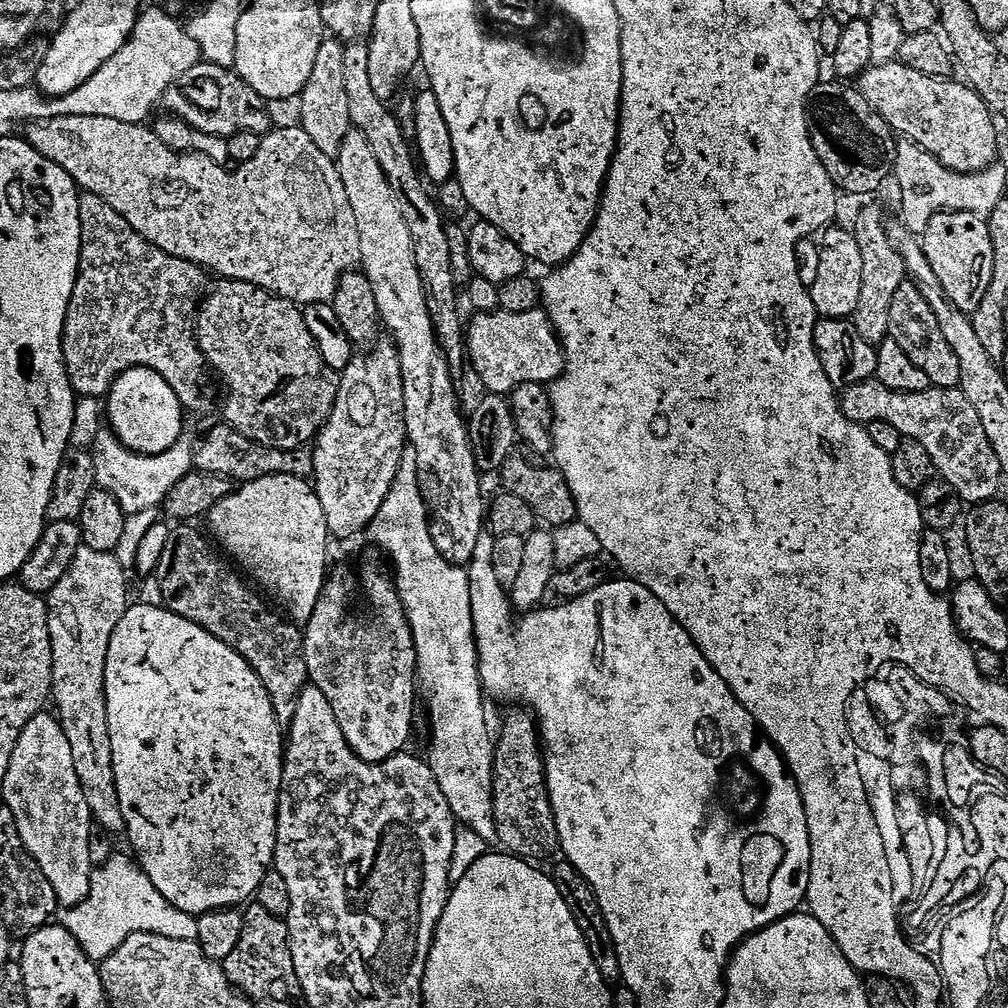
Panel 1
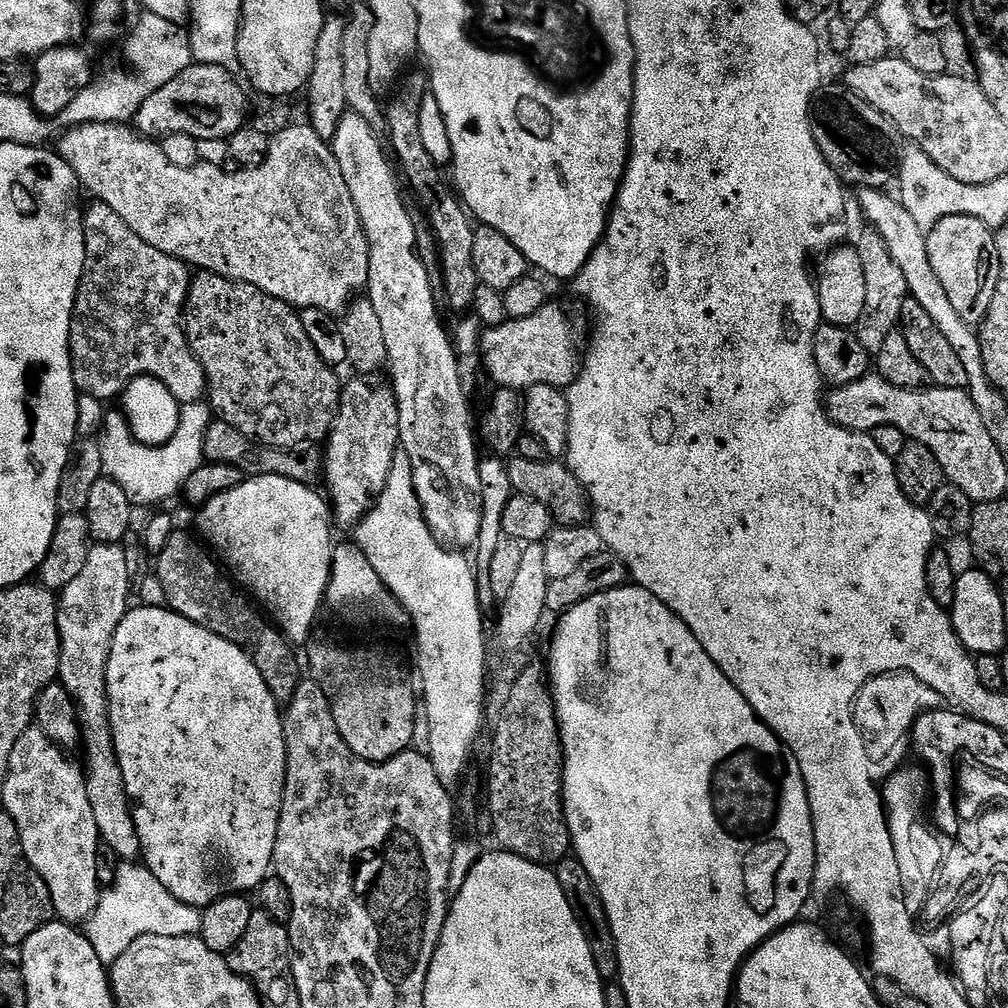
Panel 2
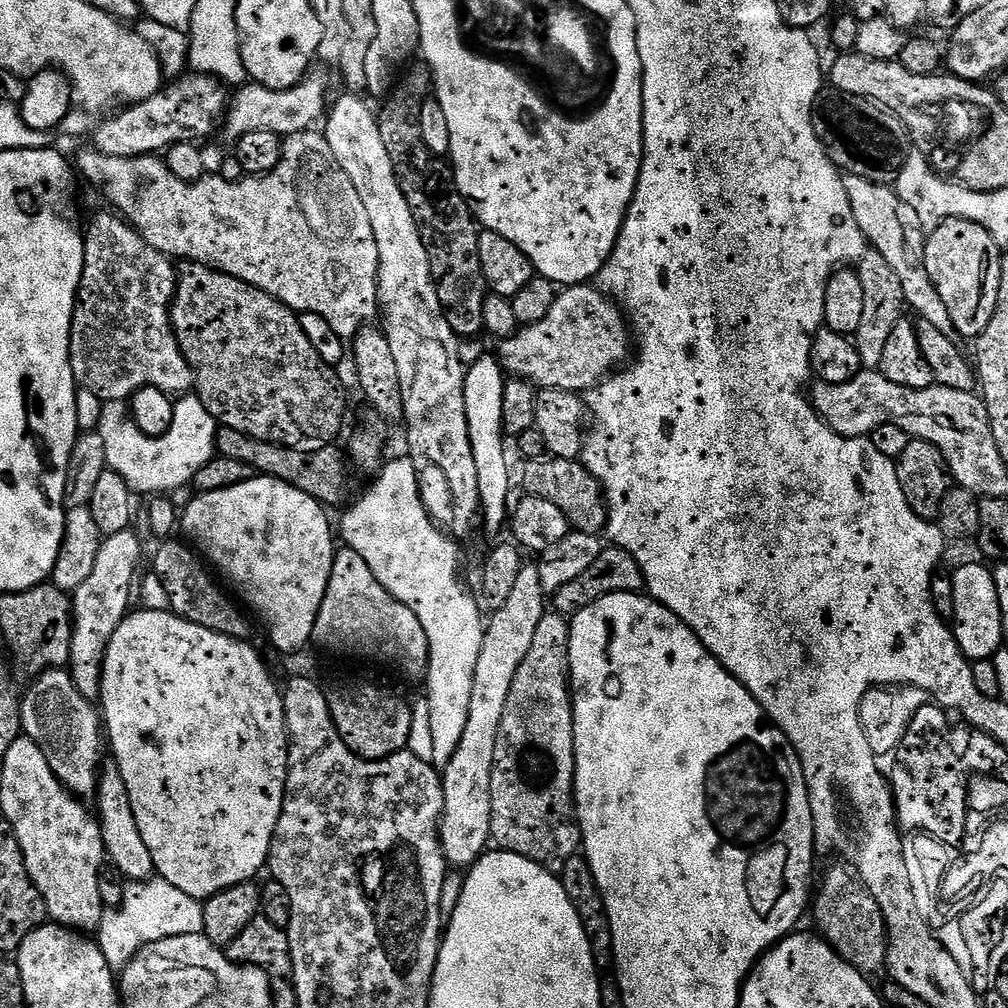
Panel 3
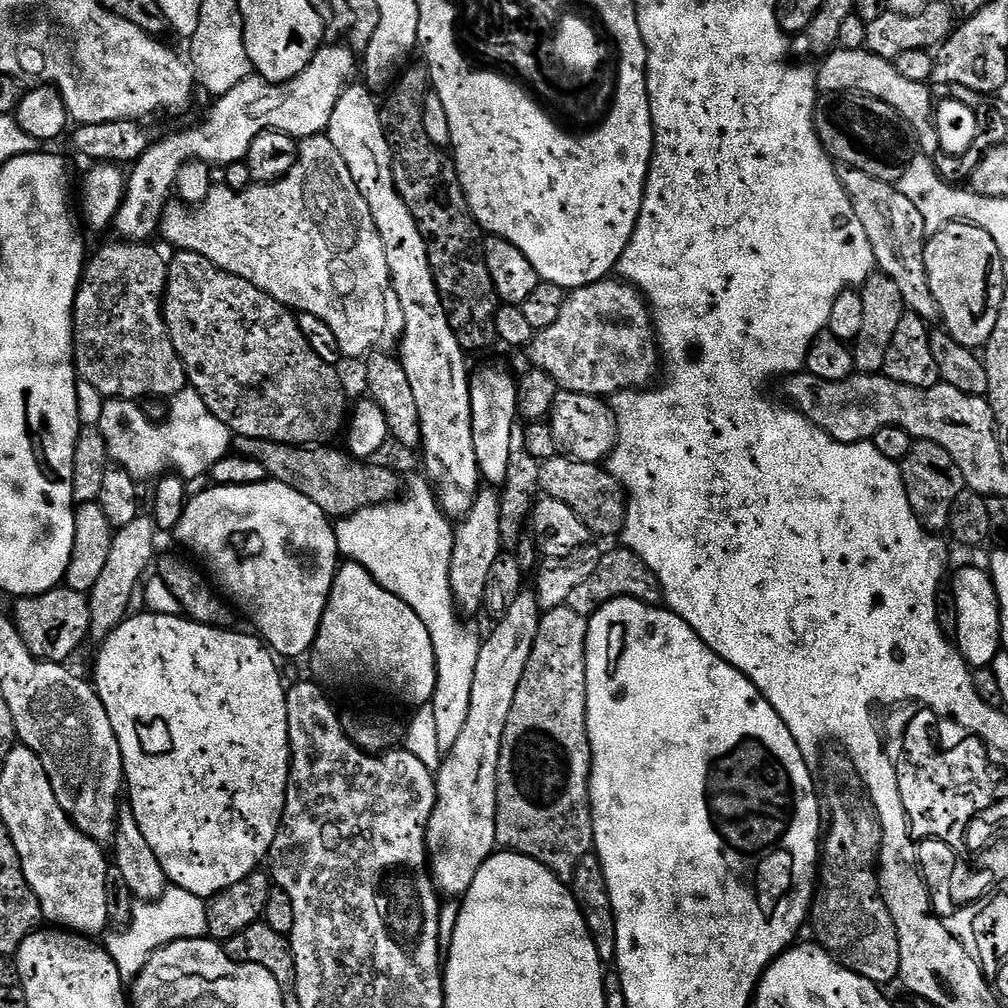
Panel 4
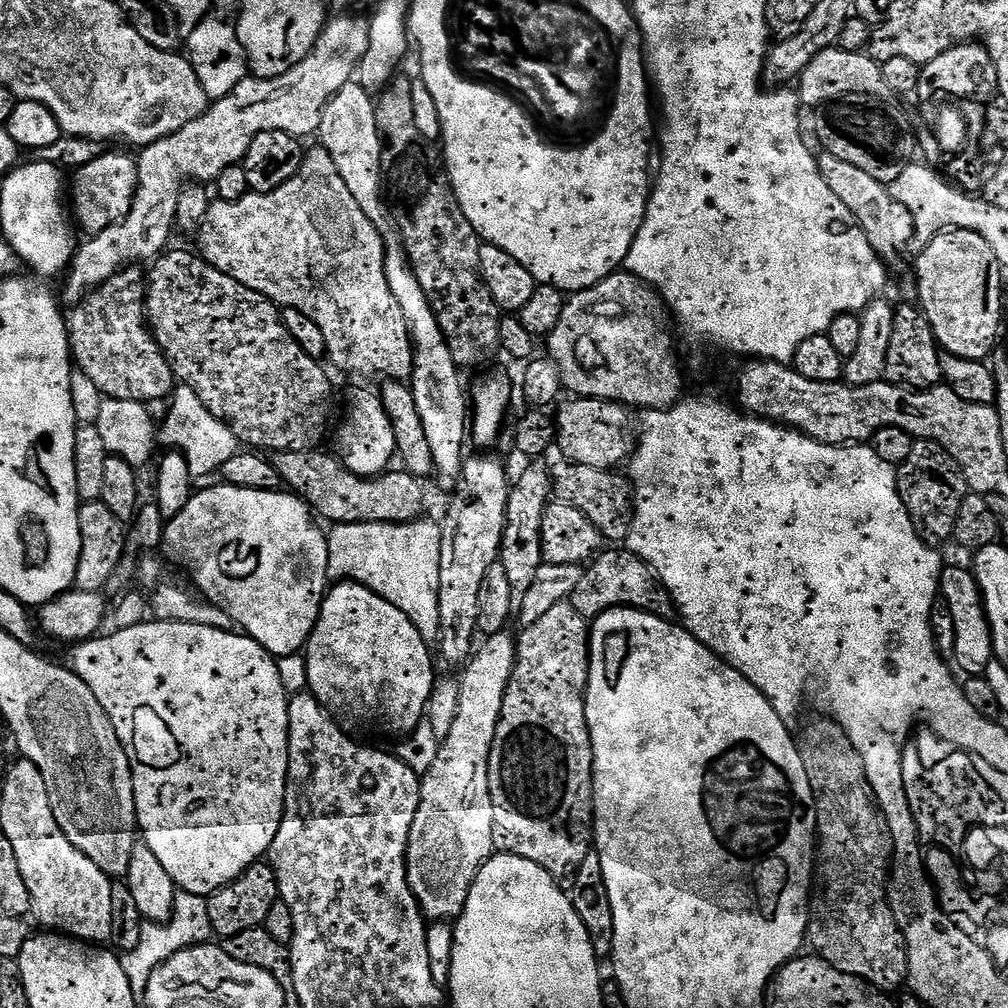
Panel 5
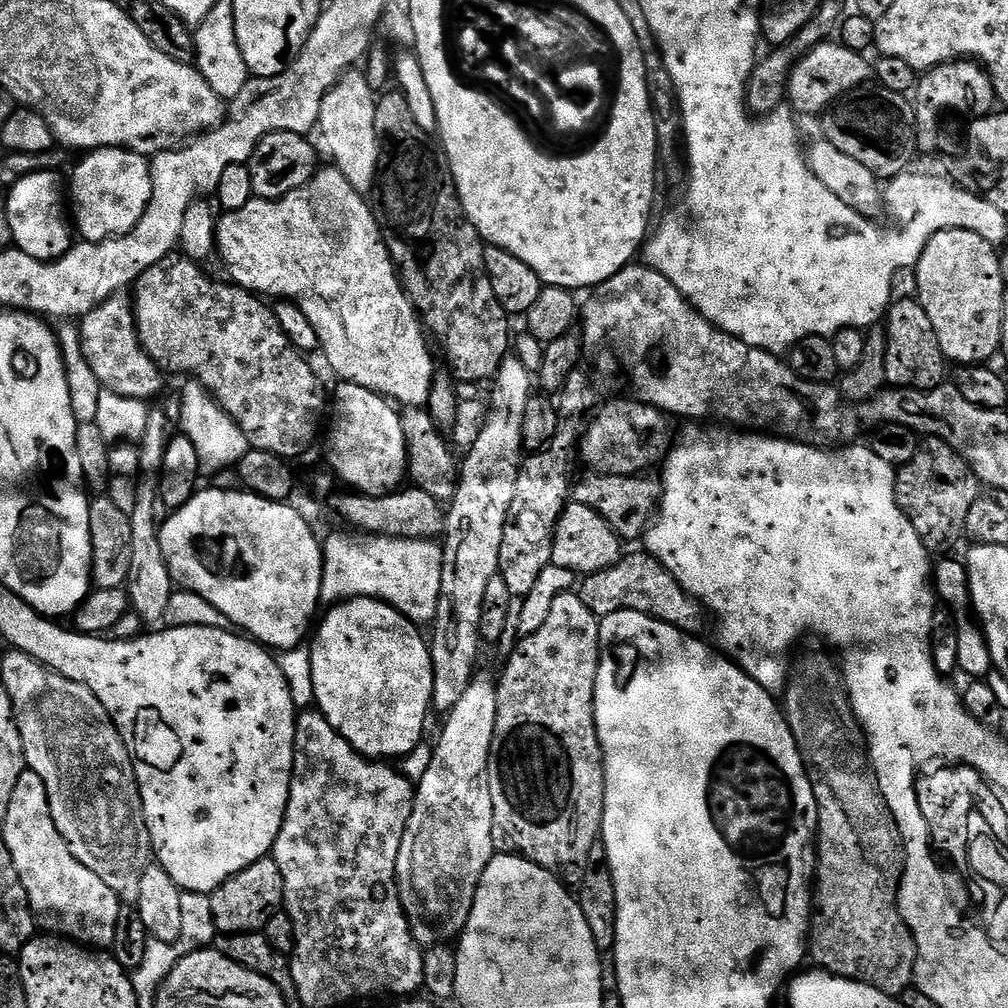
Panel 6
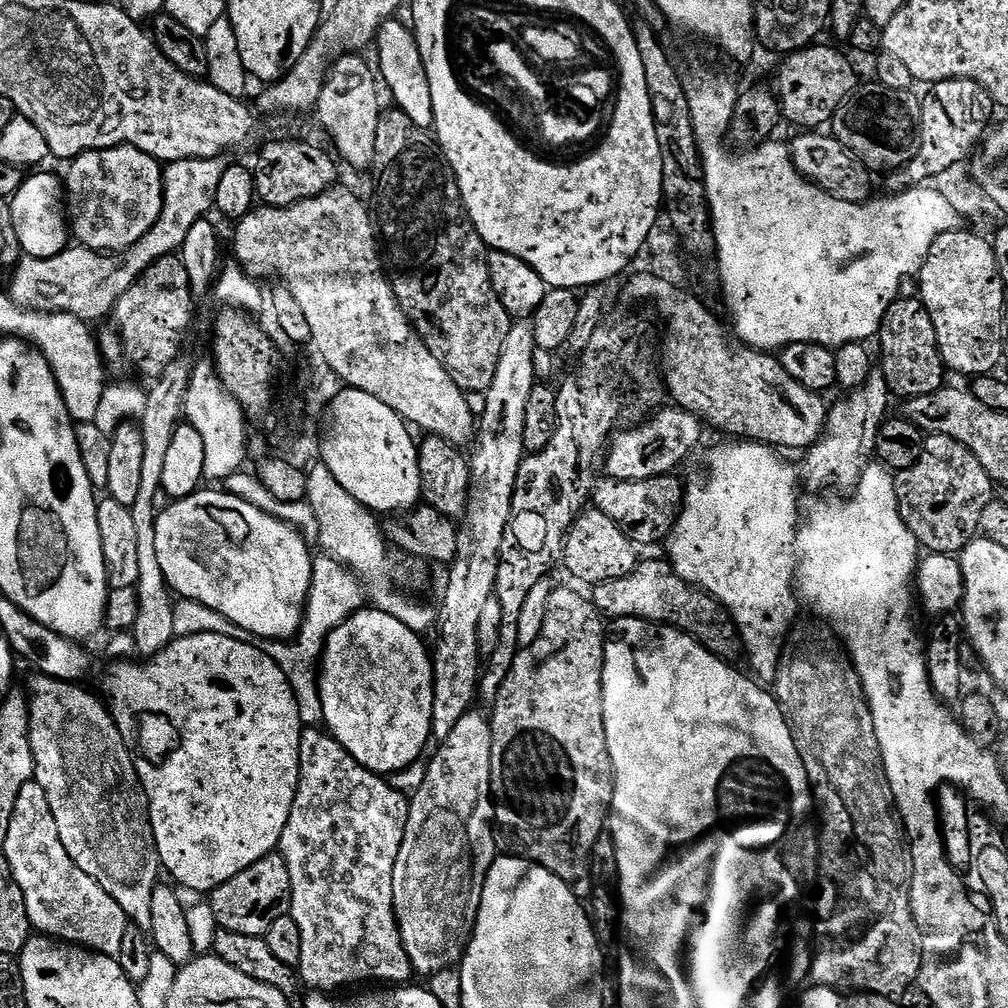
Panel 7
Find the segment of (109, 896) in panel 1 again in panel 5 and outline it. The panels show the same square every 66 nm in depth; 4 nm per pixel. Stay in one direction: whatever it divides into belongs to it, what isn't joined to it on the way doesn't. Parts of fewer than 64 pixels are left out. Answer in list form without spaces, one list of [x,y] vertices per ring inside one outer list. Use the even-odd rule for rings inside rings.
[[[177,891],[171,920],[166,924],[145,923],[142,930],[142,942],[138,942],[134,950],[123,953],[122,963],[126,970],[126,978],[130,978],[132,991],[143,994],[150,982],[150,976],[154,974],[154,970],[158,970],[158,966],[162,966],[162,962],[166,962],[182,950],[209,943],[213,936],[207,899],[189,892]]]

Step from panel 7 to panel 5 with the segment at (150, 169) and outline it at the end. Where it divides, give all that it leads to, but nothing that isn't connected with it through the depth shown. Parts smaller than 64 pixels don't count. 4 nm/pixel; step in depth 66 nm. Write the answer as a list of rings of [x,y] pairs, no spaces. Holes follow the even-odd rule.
[[[111,152],[86,166],[75,169],[73,176],[76,177],[73,180],[71,177],[70,180],[70,208],[74,213],[75,223],[79,227],[81,224],[88,234],[95,234],[119,224],[126,218],[126,214],[130,214],[130,206],[134,202],[138,186],[136,160]]]

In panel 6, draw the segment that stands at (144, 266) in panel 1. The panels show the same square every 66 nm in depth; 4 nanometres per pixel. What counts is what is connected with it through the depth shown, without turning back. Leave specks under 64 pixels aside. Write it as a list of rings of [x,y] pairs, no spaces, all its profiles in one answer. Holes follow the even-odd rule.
[[[117,294],[102,302],[79,321],[78,327],[84,357],[86,362],[90,362],[90,370],[94,370],[94,378],[98,378],[103,391],[148,402],[151,401],[151,396],[156,396],[163,390],[165,373],[150,358],[150,354],[146,354],[146,350],[140,344],[140,335],[136,333],[136,313],[131,295]]]

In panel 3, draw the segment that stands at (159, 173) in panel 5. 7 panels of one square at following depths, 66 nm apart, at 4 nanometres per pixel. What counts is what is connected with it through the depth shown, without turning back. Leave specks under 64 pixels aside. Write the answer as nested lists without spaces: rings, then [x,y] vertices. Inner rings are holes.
[[[309,71],[304,79],[300,80],[293,88],[286,90],[263,88],[255,82],[245,83],[237,91],[241,92],[237,96],[231,97],[226,109],[226,119],[222,124],[222,132],[224,128],[225,134],[230,138],[229,141],[235,142],[254,130],[266,130],[283,138],[292,136],[296,132],[309,131],[313,126],[319,125],[326,112],[324,99],[328,96],[328,80],[322,73],[316,71]]]

